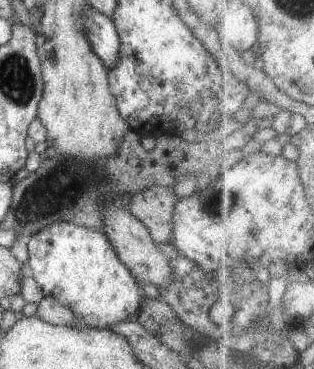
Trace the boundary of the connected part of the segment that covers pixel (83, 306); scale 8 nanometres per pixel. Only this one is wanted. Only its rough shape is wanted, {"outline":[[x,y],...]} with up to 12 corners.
{"outline":[[57,221],[26,239],[45,297],[87,327],[140,314],[106,234]]}

